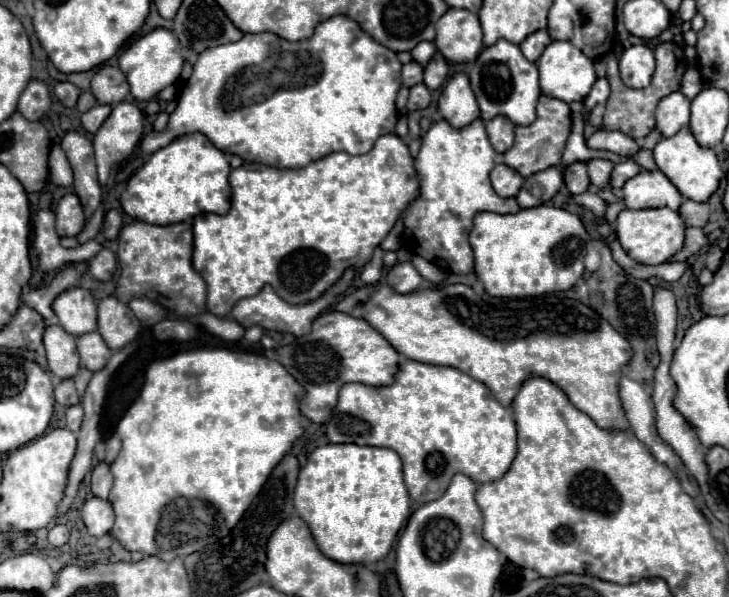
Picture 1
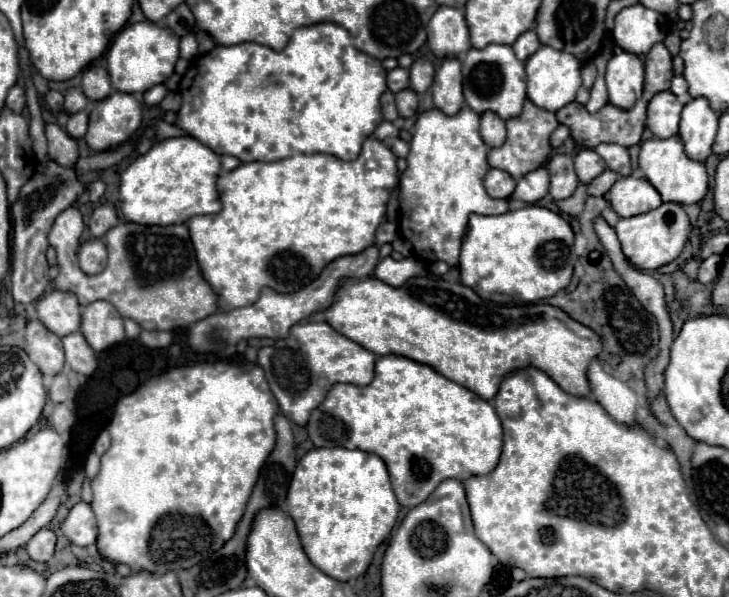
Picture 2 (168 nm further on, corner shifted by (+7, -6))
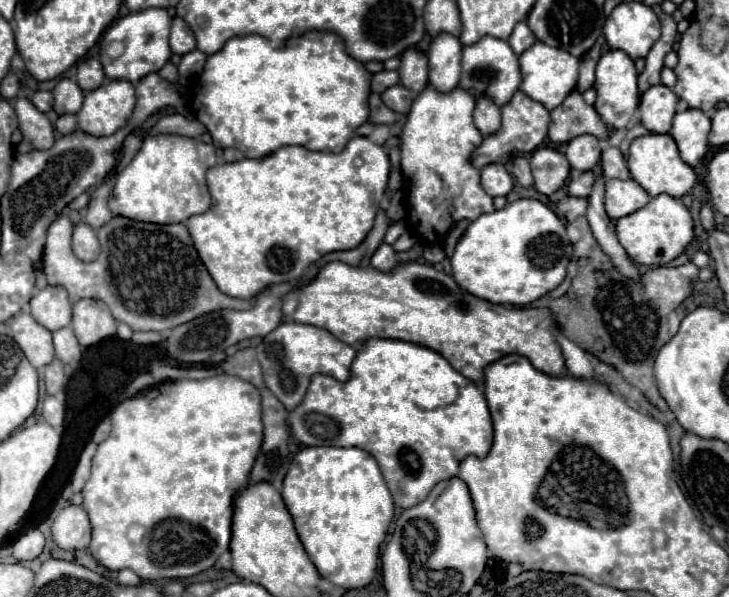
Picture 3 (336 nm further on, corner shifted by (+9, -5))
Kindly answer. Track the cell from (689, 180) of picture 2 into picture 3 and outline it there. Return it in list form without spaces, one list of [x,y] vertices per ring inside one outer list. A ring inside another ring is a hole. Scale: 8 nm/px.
[[[646,134],[638,136],[630,144],[630,154],[628,154],[628,170],[632,178],[654,198],[658,194],[670,194],[670,196],[684,196],[690,192],[690,188],[696,184],[696,174],[694,170],[680,160],[676,142],[672,140],[670,134]]]

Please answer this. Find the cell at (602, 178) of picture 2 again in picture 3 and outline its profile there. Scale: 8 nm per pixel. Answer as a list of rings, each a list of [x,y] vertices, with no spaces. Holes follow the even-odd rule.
[[[582,172],[576,178],[570,178],[568,182],[568,196],[576,196],[576,198],[586,198],[588,192],[592,190],[594,184],[594,174],[592,172]]]

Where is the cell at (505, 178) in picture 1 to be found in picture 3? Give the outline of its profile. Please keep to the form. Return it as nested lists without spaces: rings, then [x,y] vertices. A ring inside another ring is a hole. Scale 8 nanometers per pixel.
[[[488,164],[480,172],[482,188],[488,196],[506,196],[512,190],[512,176],[504,164]]]

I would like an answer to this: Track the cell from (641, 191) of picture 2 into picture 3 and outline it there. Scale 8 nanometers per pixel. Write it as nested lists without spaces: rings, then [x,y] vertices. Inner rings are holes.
[[[632,178],[606,180],[604,206],[606,206],[606,214],[612,220],[628,216],[628,214],[640,210],[648,202],[650,202],[648,192],[644,192],[644,188],[640,188],[640,184],[636,184]]]

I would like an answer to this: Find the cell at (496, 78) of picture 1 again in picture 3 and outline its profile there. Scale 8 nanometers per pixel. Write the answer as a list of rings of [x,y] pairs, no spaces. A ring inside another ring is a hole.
[[[484,36],[476,44],[464,46],[460,86],[466,92],[470,92],[474,98],[486,94],[498,106],[504,106],[512,98],[512,92],[516,92],[518,86],[520,86],[518,56],[512,52],[512,48],[510,48],[510,44],[506,40],[500,40],[500,38],[494,38],[494,36]]]

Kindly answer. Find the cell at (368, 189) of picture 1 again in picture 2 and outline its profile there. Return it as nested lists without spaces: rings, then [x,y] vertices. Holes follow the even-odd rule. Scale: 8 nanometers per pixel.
[[[368,137],[364,141],[364,145],[362,145],[360,157],[354,159],[354,161],[348,161],[348,163],[338,159],[338,157],[334,157],[334,155],[324,155],[324,153],[302,155],[300,153],[300,155],[294,155],[294,157],[288,157],[288,159],[282,159],[282,161],[274,161],[274,163],[260,163],[260,161],[242,163],[234,171],[228,171],[228,173],[220,175],[218,177],[218,193],[220,193],[220,199],[222,199],[222,211],[216,213],[216,215],[196,215],[196,217],[186,221],[186,225],[190,229],[190,239],[192,239],[192,245],[194,245],[194,251],[196,251],[196,259],[198,259],[198,265],[200,265],[200,273],[208,281],[208,285],[214,289],[214,293],[218,295],[218,311],[232,311],[236,307],[252,305],[258,299],[258,295],[260,295],[260,291],[264,287],[270,287],[276,293],[300,291],[302,287],[310,285],[314,279],[318,279],[322,269],[328,263],[332,263],[334,259],[344,257],[344,255],[356,255],[356,253],[362,253],[364,249],[372,247],[376,229],[384,221],[386,205],[388,205],[388,201],[392,197],[392,191],[398,185],[400,185],[400,175],[398,175],[398,167],[396,167],[396,155],[376,137]],[[370,161],[376,161],[374,169],[368,165]]]

